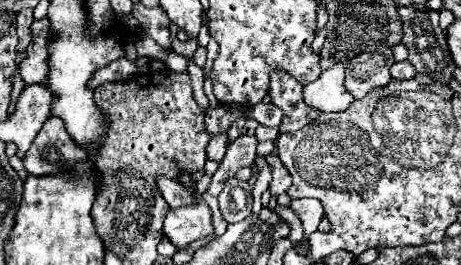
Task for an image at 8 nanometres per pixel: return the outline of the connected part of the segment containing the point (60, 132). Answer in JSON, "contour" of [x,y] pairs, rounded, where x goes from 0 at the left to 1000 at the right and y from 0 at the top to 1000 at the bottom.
{"contour":[[[106,438],[93,468],[93,483],[85,491],[80,521],[72,528],[50,619],[59,634],[63,657],[72,664],[111,664],[111,657],[124,657],[124,649],[154,649],[167,619],[184,611],[189,604],[189,581],[184,566],[158,536],[158,521],[145,506],[141,491],[141,468],[128,438]]]}

